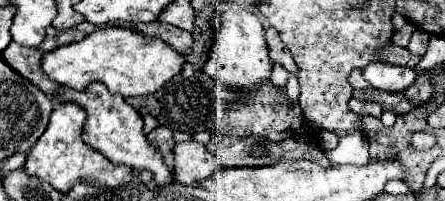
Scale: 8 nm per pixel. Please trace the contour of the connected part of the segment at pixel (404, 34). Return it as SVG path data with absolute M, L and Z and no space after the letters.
M407 23L405 27L401 27L399 31L393 33L393 43L395 43L395 45L401 45L401 47L407 47L413 31L415 31L415 27L413 27L411 23Z

